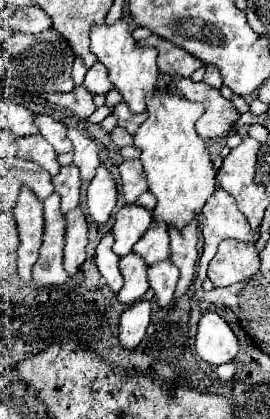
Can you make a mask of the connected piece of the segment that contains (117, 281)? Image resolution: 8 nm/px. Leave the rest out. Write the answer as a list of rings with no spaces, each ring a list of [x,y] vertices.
[[[106,233],[100,239],[98,247],[96,247],[96,265],[98,265],[100,273],[104,275],[104,279],[108,281],[110,289],[114,293],[118,293],[122,289],[122,285],[124,285],[124,279],[122,279],[120,269],[118,269],[120,257],[112,251],[112,245],[114,245],[114,235],[112,233]]]

